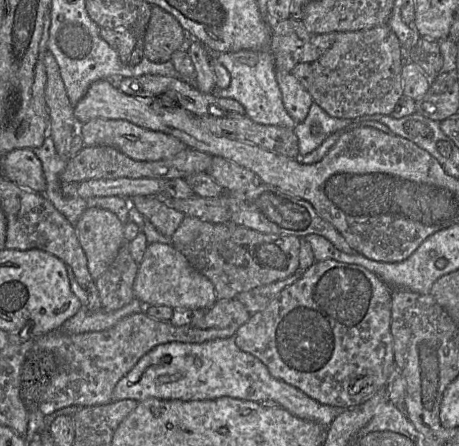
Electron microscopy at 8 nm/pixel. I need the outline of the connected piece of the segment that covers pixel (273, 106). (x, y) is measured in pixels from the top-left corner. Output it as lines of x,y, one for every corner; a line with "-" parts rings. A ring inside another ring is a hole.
242,50
234,53
212,53
230,73
228,88
216,88
219,97
230,98
239,102
245,109
245,115
262,125
280,126
294,129
297,125
284,107
280,86
275,77
274,56
269,50

